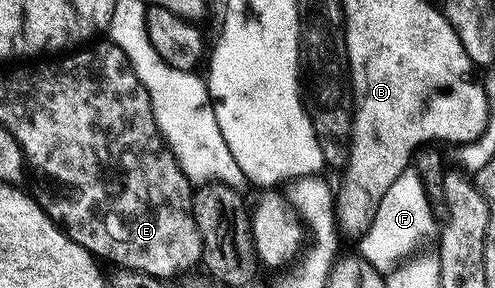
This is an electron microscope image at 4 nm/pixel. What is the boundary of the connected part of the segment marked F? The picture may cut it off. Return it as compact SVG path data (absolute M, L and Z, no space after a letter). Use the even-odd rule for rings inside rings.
M410 166L390 184L386 194L382 196L370 229L358 242L358 252L364 260L384 272L393 269L400 261L409 257L418 242L433 229L434 232L435 228L436 223L422 180L414 167Z

